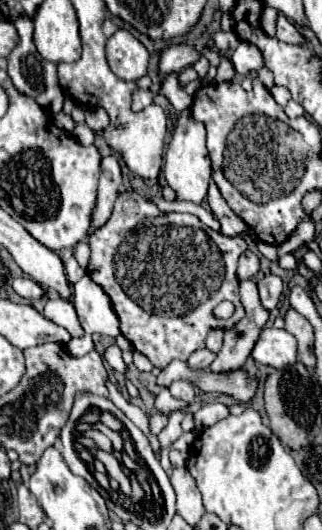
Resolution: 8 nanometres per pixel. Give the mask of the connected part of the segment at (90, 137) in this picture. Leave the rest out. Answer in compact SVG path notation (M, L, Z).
M78 124L72 134L74 134L74 138L76 138L80 144L84 144L84 146L90 146L90 144L94 142L94 132L92 132L86 124Z

